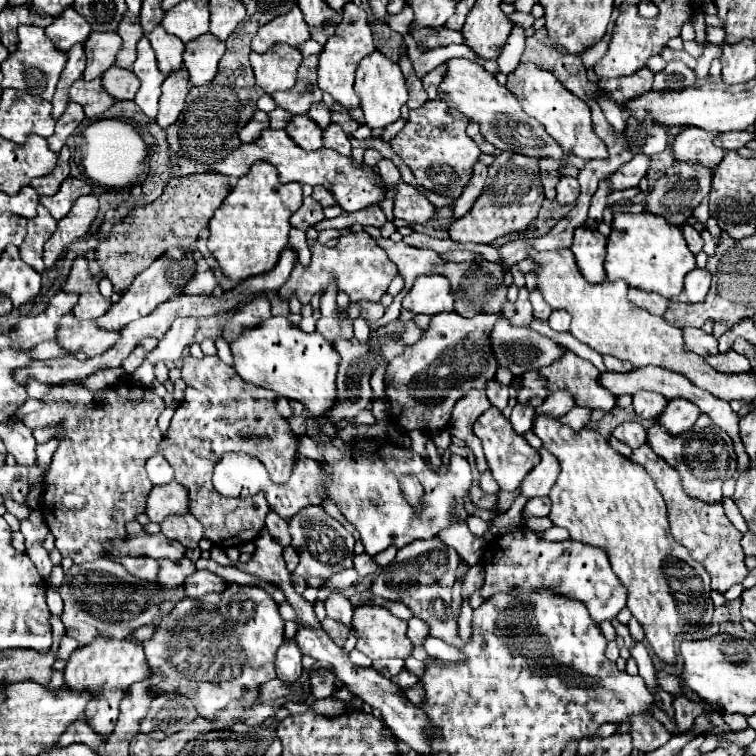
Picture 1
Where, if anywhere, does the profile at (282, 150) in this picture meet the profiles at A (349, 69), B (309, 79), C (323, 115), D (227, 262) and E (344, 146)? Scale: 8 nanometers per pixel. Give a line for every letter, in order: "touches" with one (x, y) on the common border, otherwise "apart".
A: apart
B: apart
C: apart
D: touches (276, 171)
E: touches (337, 151)

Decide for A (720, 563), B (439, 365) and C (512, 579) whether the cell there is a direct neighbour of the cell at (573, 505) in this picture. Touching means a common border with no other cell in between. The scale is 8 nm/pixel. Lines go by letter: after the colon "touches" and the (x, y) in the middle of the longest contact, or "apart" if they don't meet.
A: touches (669, 523)
B: apart
C: touches (609, 564)

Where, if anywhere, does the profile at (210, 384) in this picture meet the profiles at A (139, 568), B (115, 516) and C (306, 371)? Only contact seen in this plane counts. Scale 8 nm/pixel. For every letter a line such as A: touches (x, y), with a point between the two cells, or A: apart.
A: apart
B: touches (159, 443)
C: touches (243, 379)

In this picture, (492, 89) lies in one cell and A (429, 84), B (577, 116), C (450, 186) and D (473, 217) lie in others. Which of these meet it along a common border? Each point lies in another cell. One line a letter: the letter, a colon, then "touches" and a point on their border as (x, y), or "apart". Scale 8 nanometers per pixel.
A: touches (441, 79)
B: touches (535, 119)
C: touches (454, 108)
D: touches (520, 153)

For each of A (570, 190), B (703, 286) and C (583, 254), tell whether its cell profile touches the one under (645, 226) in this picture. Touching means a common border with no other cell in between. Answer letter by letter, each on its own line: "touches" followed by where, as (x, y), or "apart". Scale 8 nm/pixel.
A: apart
B: touches (685, 277)
C: touches (604, 259)

